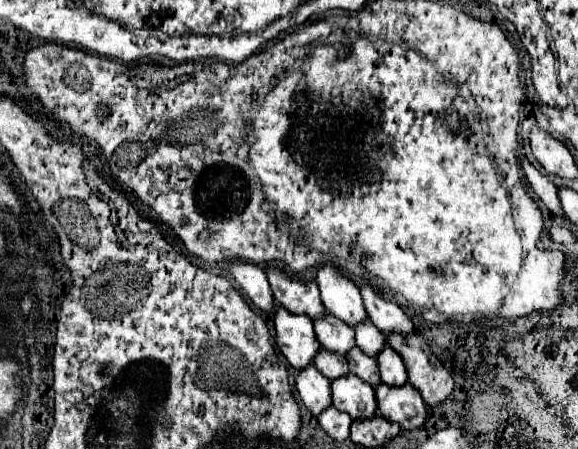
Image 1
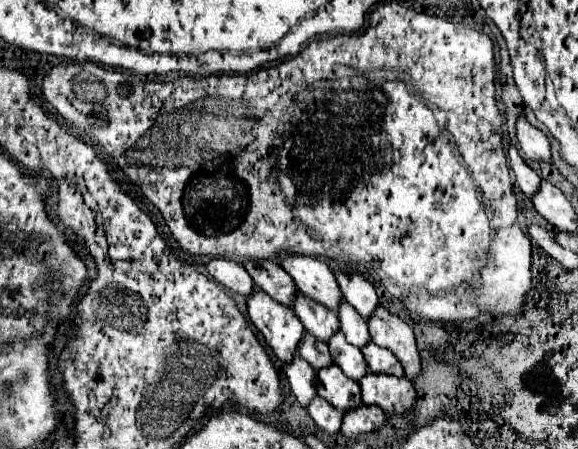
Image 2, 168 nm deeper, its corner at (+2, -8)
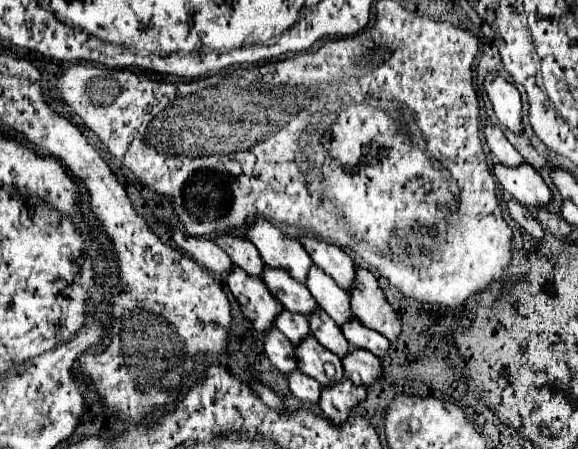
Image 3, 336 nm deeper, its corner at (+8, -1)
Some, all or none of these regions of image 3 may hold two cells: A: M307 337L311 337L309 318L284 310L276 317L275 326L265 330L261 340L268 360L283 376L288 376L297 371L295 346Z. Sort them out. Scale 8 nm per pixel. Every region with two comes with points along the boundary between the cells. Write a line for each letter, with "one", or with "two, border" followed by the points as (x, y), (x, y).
A: two, border (274, 326), (285, 336), (294, 346)

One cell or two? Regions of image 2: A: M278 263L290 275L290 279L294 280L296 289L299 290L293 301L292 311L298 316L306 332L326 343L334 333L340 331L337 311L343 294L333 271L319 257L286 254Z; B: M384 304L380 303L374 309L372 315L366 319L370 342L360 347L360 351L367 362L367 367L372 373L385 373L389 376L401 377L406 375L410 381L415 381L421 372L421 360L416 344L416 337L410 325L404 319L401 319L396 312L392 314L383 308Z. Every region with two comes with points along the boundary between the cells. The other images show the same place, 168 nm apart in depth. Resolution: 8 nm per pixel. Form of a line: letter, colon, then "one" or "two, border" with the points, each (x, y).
A: two, border (298, 291), (317, 301), (336, 311)
B: two, border (371, 341), (387, 348), (401, 364), (405, 374)

